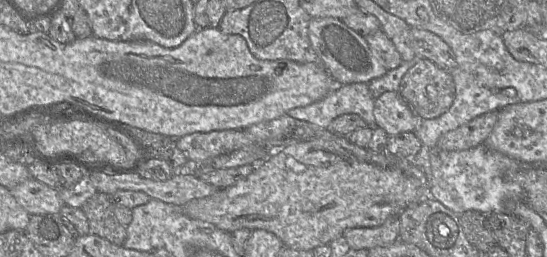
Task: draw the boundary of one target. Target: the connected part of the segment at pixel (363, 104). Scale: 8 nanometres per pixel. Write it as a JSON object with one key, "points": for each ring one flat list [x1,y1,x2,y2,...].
{"points":[[415,57,411,61,402,61,400,66,394,68,393,70,387,70,383,76,373,79,369,83,359,82,346,85,337,85,337,87,323,99,304,107,291,109,287,112,287,115,318,125,322,128,328,128,331,122,338,116,353,113,359,115,366,122,367,126,376,127,373,114,376,98,386,91,397,92,403,76,419,61,419,59,420,57]]}

